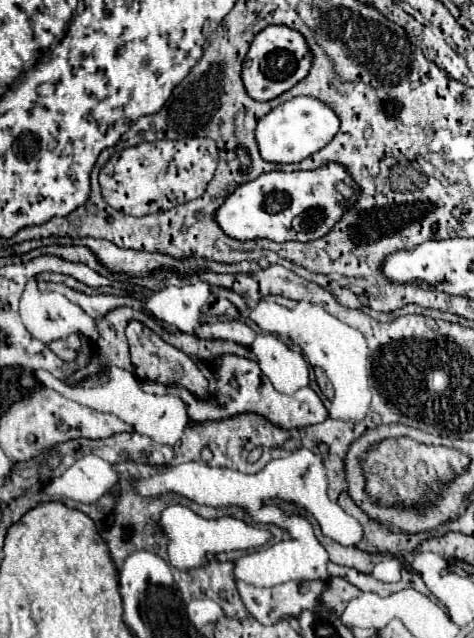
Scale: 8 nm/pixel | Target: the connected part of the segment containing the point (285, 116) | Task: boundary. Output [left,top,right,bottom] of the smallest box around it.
[257,96,339,164]

